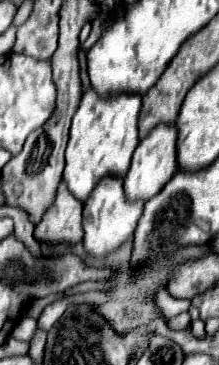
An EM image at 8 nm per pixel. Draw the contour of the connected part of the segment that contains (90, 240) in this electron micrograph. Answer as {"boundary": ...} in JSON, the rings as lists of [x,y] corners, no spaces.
{"boundary":[[[106,176],[92,190],[90,200],[84,202],[84,246],[92,256],[104,258],[112,250],[116,250],[134,230],[138,218],[142,216],[144,202],[130,202],[124,194],[124,180],[118,176]]]}

